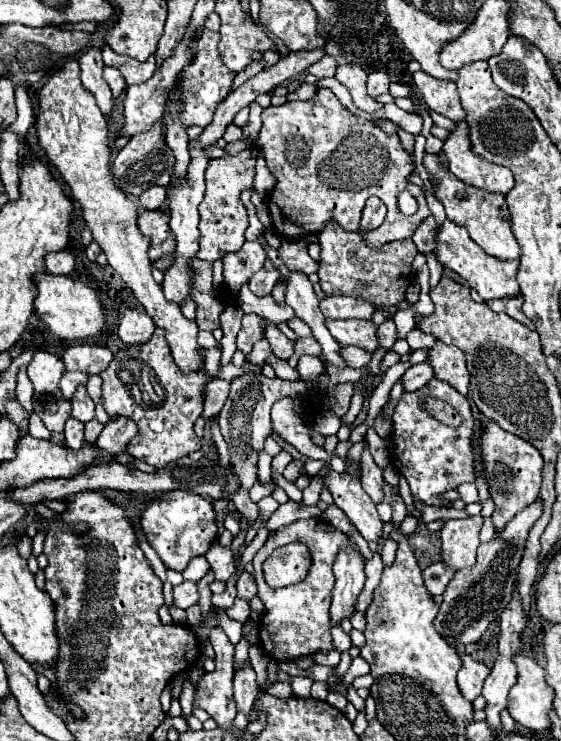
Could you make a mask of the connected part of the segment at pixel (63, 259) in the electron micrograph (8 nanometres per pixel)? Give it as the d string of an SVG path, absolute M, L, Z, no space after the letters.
M70 249L46 255L46 269L52 275L70 275L74 271L74 265L76 265L76 257Z

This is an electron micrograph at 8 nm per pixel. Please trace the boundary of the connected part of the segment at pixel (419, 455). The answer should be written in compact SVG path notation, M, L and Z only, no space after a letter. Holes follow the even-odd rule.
M432 379L426 387L404 393L394 409L394 433L392 433L394 449L396 449L396 471L408 481L412 497L414 497L414 509L408 513L416 519L422 519L422 507L420 505L434 505L434 507L452 507L450 501L442 499L446 491L456 489L462 483L474 483L474 443L476 443L476 429L474 429L474 417L470 403L464 395L460 395L454 387L450 387L444 381ZM426 395L440 395L442 401L450 403L462 417L464 423L458 429L446 427L438 423L434 417L430 417L426 411L420 409L420 399Z

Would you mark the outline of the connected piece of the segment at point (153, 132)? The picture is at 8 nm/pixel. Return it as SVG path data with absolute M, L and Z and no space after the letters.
M162 121L154 123L150 131L134 135L112 163L112 173L116 177L116 183L130 197L138 197L142 191L146 191L146 187L154 187L154 185L168 187L172 179L172 171L174 171L174 153L166 147L164 133L162 133Z

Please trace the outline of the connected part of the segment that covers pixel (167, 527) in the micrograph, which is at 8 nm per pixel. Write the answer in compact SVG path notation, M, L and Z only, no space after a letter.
M170 491L150 501L142 513L142 529L146 533L148 543L164 561L164 565L174 571L184 571L190 559L206 555L214 539L218 537L216 513L212 503L200 495L186 491Z

